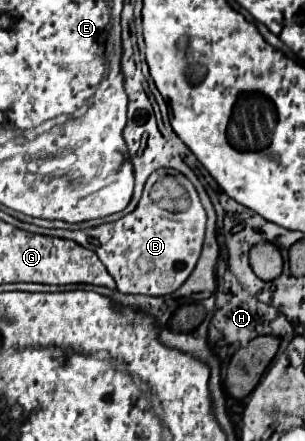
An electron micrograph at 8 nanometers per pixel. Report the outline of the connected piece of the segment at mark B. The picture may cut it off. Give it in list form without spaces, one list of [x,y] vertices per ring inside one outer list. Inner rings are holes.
[[[147,185],[135,211],[127,213],[119,221],[71,233],[59,229],[43,229],[41,233],[75,239],[85,249],[95,251],[103,261],[103,265],[107,267],[107,271],[111,273],[111,277],[115,279],[117,289],[121,293],[151,295],[151,297],[169,295],[185,283],[185,279],[191,275],[199,259],[207,217],[195,188],[189,188],[189,192],[185,193],[185,211],[161,209],[161,205],[153,201],[149,189],[151,187]]]

